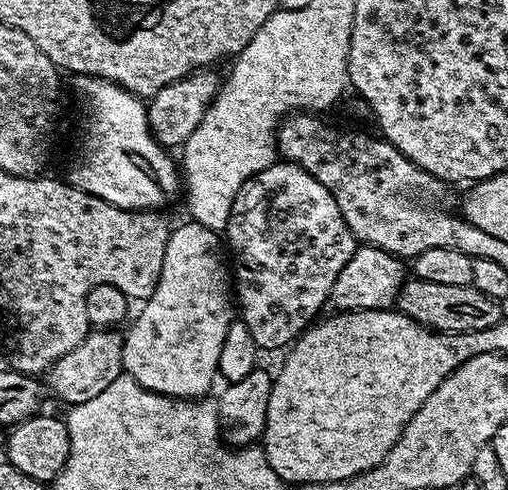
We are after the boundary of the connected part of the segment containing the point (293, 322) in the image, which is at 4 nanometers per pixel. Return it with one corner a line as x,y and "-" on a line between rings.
280,159
275,165
263,169
261,173
255,173
238,191
238,195
234,199
234,207
230,211
226,245
230,250
231,260
234,262
234,297
238,302
239,316
246,323
250,335
254,335
257,350
264,351
264,349
280,348
283,350
285,347
291,346
292,342
309,325
313,324
314,318
317,316
315,313
320,308
322,310
325,308
330,291
334,287
334,279
338,279
338,271
342,271
342,267
346,267
346,259
350,259
350,255
354,255
358,242
356,236
350,231
350,227
346,227
346,219
342,219
342,211
338,211
338,203
334,203
334,195
330,195
330,191
326,191
326,187
322,187
322,183
318,183
318,179
314,179
314,175
310,175
310,171
306,171
293,161

